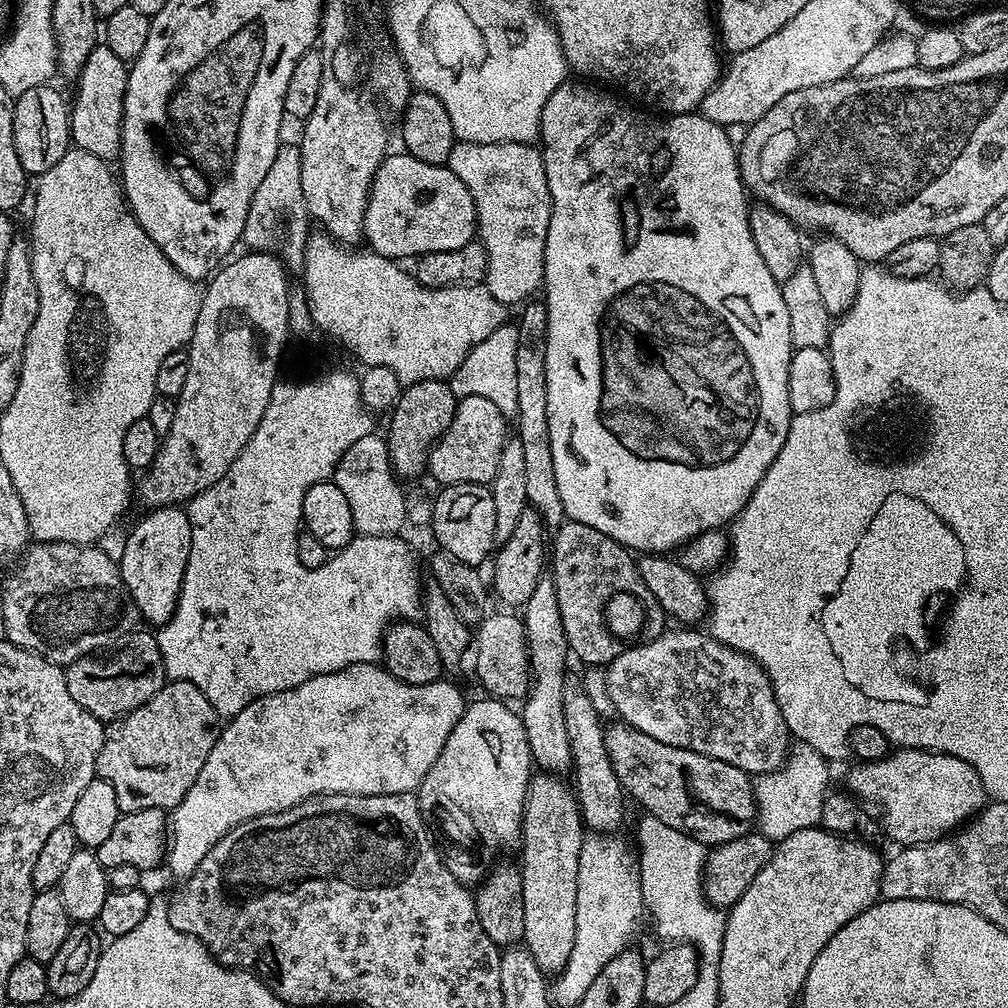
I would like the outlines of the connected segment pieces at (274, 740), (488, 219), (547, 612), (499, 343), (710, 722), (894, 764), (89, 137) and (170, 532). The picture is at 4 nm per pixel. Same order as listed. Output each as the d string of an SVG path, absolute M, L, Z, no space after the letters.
M379 663L351 664L337 672L322 674L302 682L302 686L294 686L290 690L275 692L269 696L259 696L250 702L237 716L231 717L221 727L220 737L214 742L214 750L206 757L206 763L198 778L194 778L194 786L186 790L182 802L178 802L170 812L170 831L166 845L166 865L179 878L187 878L196 869L198 862L206 856L208 851L216 845L234 826L246 822L250 818L258 818L266 814L274 814L282 810L290 810L290 806L298 806L302 801L309 800L312 796L325 796L326 794L358 794L359 796L373 796L374 794L402 794L403 792L415 793L420 783L430 774L432 761L442 754L442 746L446 746L446 738L450 738L450 730L458 726L458 718L462 718L466 707L466 699L460 693L456 684L451 684L447 678L441 678L429 684L407 684L389 674L387 668Z
M457 141L456 145L452 147L447 167L449 167L454 174L457 174L458 178L462 179L462 182L465 183L467 190L470 191L471 197L474 198L477 235L479 241L482 245L484 245L484 249L487 252L487 274L484 279L484 287L496 301L502 302L505 306L512 306L512 304L516 303L516 305L519 305L520 303L527 301L531 297L529 295L535 289L537 291L543 283L546 232L549 230L550 214L552 213L552 199L550 198L549 182L546 180L543 153L532 144L466 143L464 141Z
M551 575L541 576L538 586L534 586L534 594L530 594L528 601L522 605L522 619L524 633L528 639L528 662L530 665L530 691L522 701L522 719L526 730L526 742L530 742L530 754L537 769L548 774L565 774L564 772L568 774L572 772L572 751L570 750L570 738L566 734L562 690L566 675L564 663L570 660L570 653L562 630L562 614L558 614L558 598Z
M506 322L495 328L482 342L478 342L466 354L462 366L450 378L452 393L457 397L477 396L494 402L505 418L515 417L518 410L518 373L516 373L515 356L518 355L519 327L515 323Z
M665 630L658 638L633 643L636 644L633 648L632 645L625 647L624 652L618 654L618 658L614 658L606 665L604 681L615 715L630 727L636 728L643 734L650 735L651 738L656 738L659 742L664 742L667 746L682 747L686 750L697 751L698 754L708 755L710 758L721 759L722 762L728 762L731 766L736 766L749 774L761 774L780 769L785 760L788 759L790 733L782 718L782 710L776 701L776 691L772 689L770 678L764 672L762 665L744 652L734 650L729 644L718 643L711 634L704 633L703 636L700 632L692 632L696 630L680 631L684 632Z
M902 748L882 760L860 762L855 766L857 768L848 772L847 787L861 801L880 807L883 835L887 839L889 836L896 846L940 840L971 821L986 804L986 793L978 774L962 762L962 758L927 752L924 748Z
M102 42L97 43L94 50L90 50L90 56L86 58L86 64L80 71L80 79L75 81L76 101L73 99L70 104L70 123L72 125L71 143L75 147L94 154L105 162L112 162L120 154L120 135L122 126L120 119L124 113L124 95L126 94L126 82L128 81L129 65L114 50L110 50Z
M183 507L154 508L147 513L145 520L140 520L132 528L132 533L124 540L124 549L118 555L120 573L124 579L126 590L134 602L134 606L140 612L141 621L149 620L153 626L165 624L174 614L176 603L180 597L182 578L186 574L186 562L190 558L190 542L192 531L190 530L190 518Z

